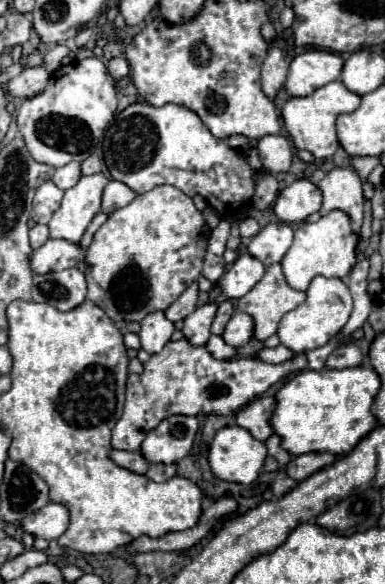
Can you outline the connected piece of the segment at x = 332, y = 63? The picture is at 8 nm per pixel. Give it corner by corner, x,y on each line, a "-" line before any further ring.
310,49
302,55
296,55
288,69
286,93
290,97
306,97
318,87
324,87
330,81
336,81
342,73
344,59
338,53
324,49

